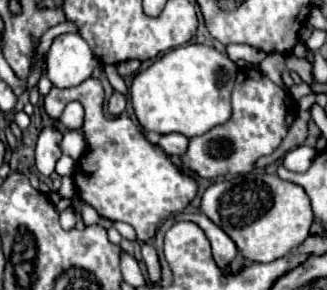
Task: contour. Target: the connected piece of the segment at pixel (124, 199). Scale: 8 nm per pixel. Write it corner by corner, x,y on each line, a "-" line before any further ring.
90,77
82,85
70,89
52,87
50,95
44,97
44,109
48,117
56,121
60,119
60,109
64,109
70,101
82,103
86,113
82,135
86,137
88,149
78,159
72,173
78,197
92,205
100,217
130,223
136,229
138,241
150,241
166,217
182,213
196,197
196,179
184,175
158,145
146,139
130,117
112,117
104,111
104,87
100,79

